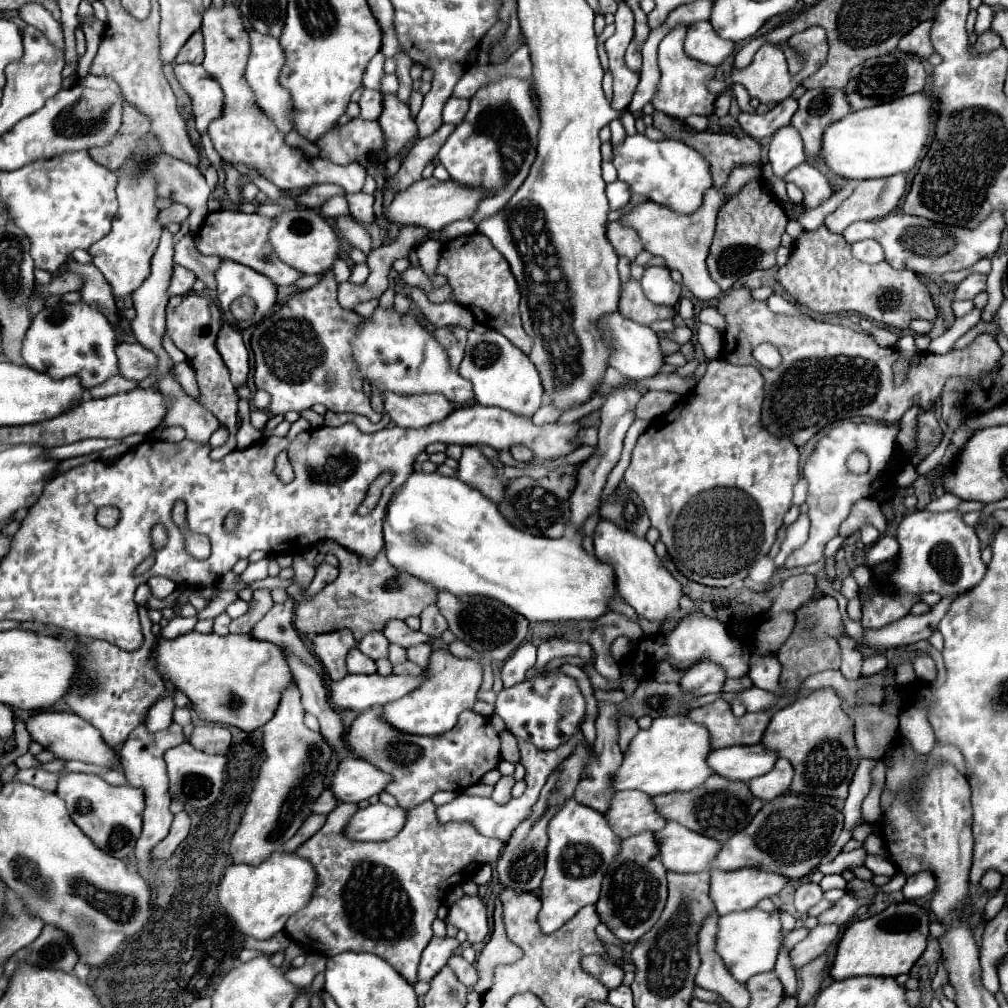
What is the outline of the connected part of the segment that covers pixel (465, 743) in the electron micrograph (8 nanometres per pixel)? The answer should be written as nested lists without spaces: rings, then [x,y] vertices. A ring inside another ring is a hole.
[[[368,709],[360,713],[346,733],[346,745],[358,759],[366,759],[380,771],[386,771],[392,779],[386,785],[386,793],[398,799],[398,805],[412,809],[418,803],[428,801],[436,791],[460,793],[466,787],[478,783],[484,773],[494,769],[500,761],[500,733],[504,731],[498,715],[484,717],[474,711],[464,711],[454,729],[438,737],[410,735],[394,729],[382,719],[382,709]]]

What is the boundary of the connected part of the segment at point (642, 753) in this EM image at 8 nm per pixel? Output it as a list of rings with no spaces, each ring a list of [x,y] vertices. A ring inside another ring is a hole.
[[[658,717],[646,731],[630,741],[620,769],[614,773],[612,789],[638,789],[648,797],[666,795],[672,791],[690,791],[698,783],[704,783],[712,771],[706,767],[706,755],[710,753],[708,731],[702,725],[694,725],[688,717]]]

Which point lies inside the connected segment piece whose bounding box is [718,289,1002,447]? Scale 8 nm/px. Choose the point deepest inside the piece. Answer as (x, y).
(829, 372)

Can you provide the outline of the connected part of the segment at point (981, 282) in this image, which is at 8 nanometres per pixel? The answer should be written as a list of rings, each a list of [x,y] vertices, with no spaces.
[[[972,273],[962,283],[956,285],[954,299],[974,299],[980,291],[986,291],[986,275]]]

